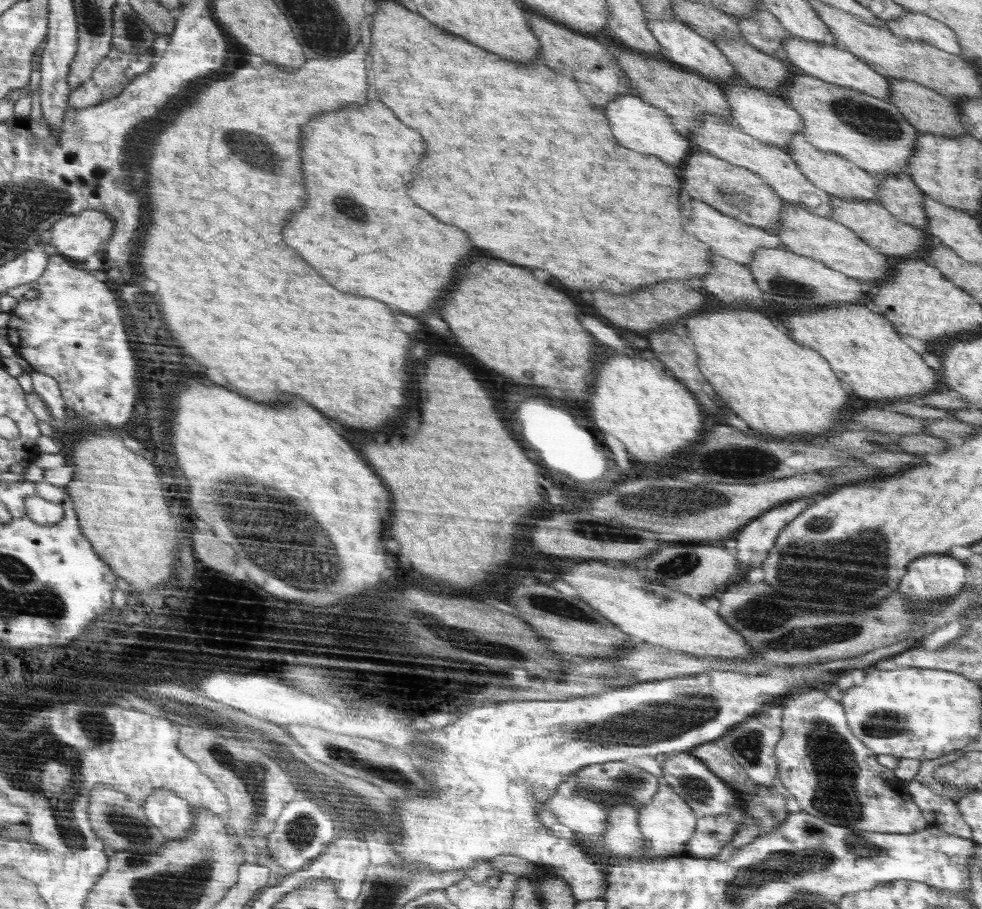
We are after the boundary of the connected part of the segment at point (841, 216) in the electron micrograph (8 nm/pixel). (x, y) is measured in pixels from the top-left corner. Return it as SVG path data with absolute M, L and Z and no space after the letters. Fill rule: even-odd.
M831 195L830 204L832 214L829 214L828 217L838 224L851 228L856 236L866 242L870 248L888 255L892 259L924 257L926 248L928 248L928 244L924 241L926 230L902 222L888 212L880 202L841 199Z

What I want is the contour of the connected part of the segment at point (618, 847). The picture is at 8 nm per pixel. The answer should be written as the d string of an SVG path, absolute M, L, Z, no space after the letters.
M632 804L607 808L608 826L601 839L604 849L620 856L634 855L645 843L639 831L639 812Z

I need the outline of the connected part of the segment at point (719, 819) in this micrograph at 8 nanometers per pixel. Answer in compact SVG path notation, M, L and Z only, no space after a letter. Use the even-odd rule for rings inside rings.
M730 814L697 819L695 832L687 842L689 857L714 858L718 850L727 848L735 840L741 827L736 817Z

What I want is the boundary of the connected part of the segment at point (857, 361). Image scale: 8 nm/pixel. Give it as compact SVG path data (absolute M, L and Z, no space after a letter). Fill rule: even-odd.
M864 304L822 305L817 309L792 312L788 316L788 324L790 324L789 337L794 338L794 342L819 352L828 361L836 377L867 405L877 407L890 400L914 396L921 399L924 394L944 388L939 372L927 366L919 354L902 342L900 334L884 316L868 310Z

